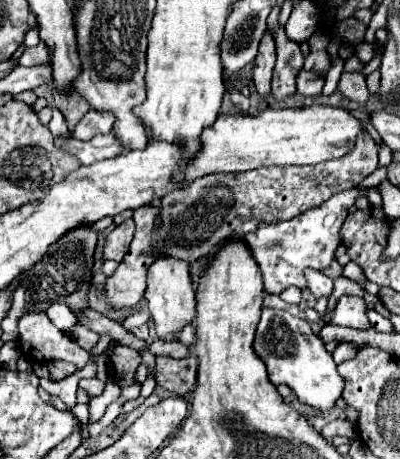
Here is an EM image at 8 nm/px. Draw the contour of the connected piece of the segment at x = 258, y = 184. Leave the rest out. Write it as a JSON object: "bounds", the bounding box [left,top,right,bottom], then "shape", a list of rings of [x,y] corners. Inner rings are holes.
{"bounds":[107,132,377,308],"shape":[[[361,132],[357,138],[357,148],[343,156],[341,160],[329,160],[315,166],[261,166],[249,172],[233,172],[233,174],[209,174],[193,180],[189,186],[171,190],[161,198],[163,212],[163,228],[159,234],[153,232],[153,220],[157,216],[155,208],[141,206],[133,212],[135,220],[135,236],[129,252],[121,260],[119,268],[113,276],[107,278],[107,304],[115,308],[135,306],[143,294],[147,284],[147,268],[155,260],[155,252],[161,250],[155,244],[163,242],[163,254],[179,260],[195,262],[201,256],[213,252],[213,248],[229,238],[243,236],[255,232],[261,222],[273,224],[279,220],[291,220],[315,206],[321,206],[333,194],[359,186],[371,172],[377,168],[377,146],[375,140]],[[141,248],[149,248],[153,254],[141,254]]]}

